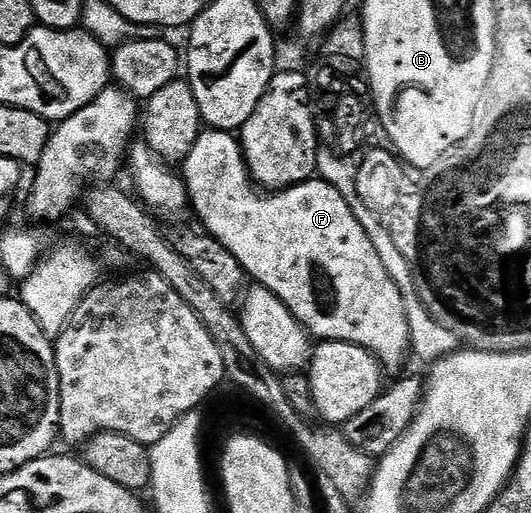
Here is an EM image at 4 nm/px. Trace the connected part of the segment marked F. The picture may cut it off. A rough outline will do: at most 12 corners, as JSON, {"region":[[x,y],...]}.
{"region":[[203,129],[189,205],[315,339],[387,371],[400,288],[337,188],[251,181]]}

